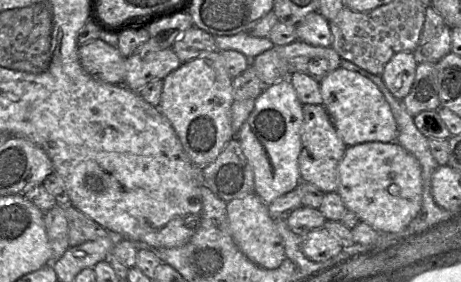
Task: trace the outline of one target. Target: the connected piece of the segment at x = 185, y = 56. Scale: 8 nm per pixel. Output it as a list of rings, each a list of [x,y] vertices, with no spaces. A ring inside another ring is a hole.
[[[195,26],[180,34],[171,48],[181,63],[198,57],[202,52],[217,50],[214,36]]]

